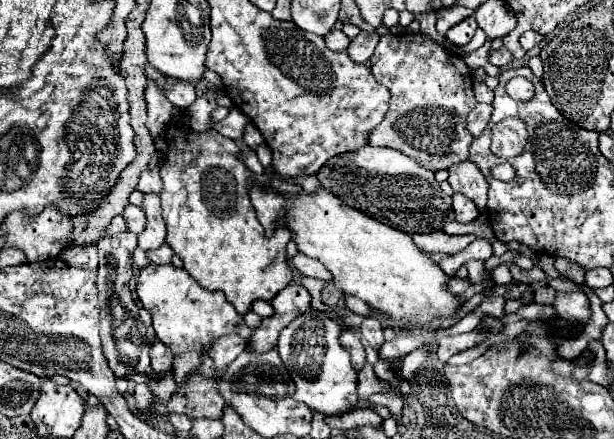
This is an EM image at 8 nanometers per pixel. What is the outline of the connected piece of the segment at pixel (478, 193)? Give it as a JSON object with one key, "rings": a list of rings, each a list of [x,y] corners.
{"rings":[[[463,161],[463,163],[449,167],[449,179],[447,181],[451,183],[453,191],[467,195],[471,201],[475,201],[479,211],[485,211],[487,181],[475,163]]]}

